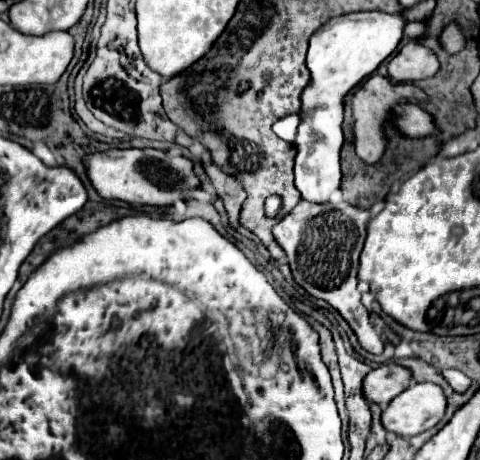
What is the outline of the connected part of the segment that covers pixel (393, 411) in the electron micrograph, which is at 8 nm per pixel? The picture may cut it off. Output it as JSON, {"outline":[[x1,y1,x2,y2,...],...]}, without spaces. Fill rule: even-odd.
{"outline":[[432,382,414,384,398,394,382,412,382,426,398,436,416,436,436,426,446,412,442,388]]}

